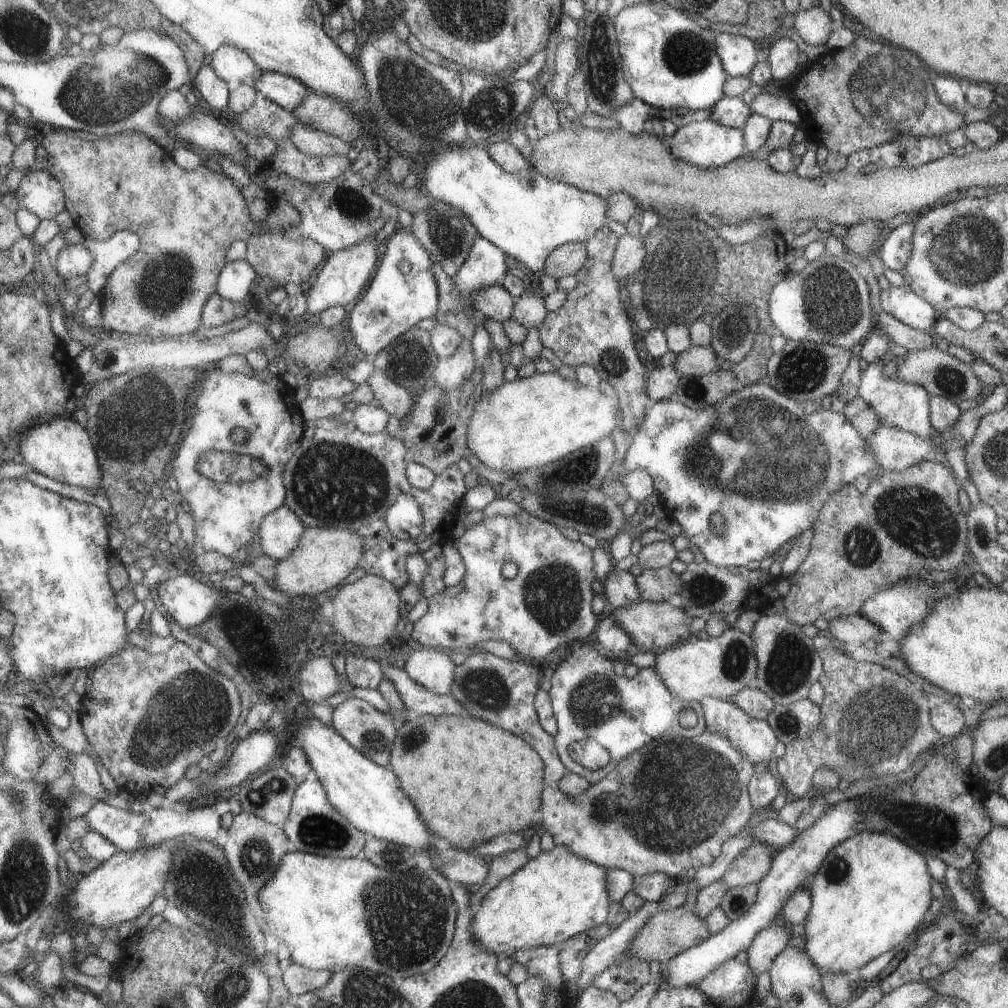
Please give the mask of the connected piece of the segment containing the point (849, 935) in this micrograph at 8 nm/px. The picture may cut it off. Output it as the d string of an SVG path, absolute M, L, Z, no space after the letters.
M868 829L855 831L843 842L836 844L825 854L817 872L813 875L813 879L809 880L806 885L806 889L810 896L810 907L805 922L803 922L803 938L805 940L802 951L805 952L807 958L813 962L813 964L822 970L823 972L835 972L835 974L844 974L851 972L851 970L859 970L862 966L865 966L867 962L873 960L873 958L895 948L898 944L901 944L909 934L923 922L923 915L925 914L929 904L931 902L931 891L930 891L931 876L927 872L927 864L925 864L925 857L915 852L913 848L909 848L909 844L901 842L895 836L885 834L885 832L869 832Z

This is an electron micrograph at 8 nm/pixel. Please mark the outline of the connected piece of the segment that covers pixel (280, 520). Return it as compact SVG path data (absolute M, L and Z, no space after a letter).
M283 505L270 512L260 526L258 545L260 552L277 560L289 558L308 530L308 525L290 506Z

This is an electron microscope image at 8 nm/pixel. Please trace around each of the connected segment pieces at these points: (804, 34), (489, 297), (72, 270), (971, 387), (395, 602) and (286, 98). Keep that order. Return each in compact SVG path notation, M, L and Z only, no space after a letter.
M820 6L798 9L791 22L791 28L795 32L793 37L805 44L823 45L833 27L829 14Z
M497 283L491 287L481 288L472 296L471 306L475 311L479 311L484 318L503 322L511 318L514 300L509 293Z
M84 244L63 246L54 261L57 272L65 280L86 275L95 262L95 256L85 248Z
M934 345L915 352L905 352L902 360L895 361L895 378L918 384L929 395L947 398L957 406L962 405L963 400L974 399L981 393L982 387L981 382L971 372L969 363L963 363L945 351L937 350Z
M364 575L361 579L340 588L332 600L332 628L344 641L366 646L381 646L397 635L397 624L405 614L400 589L379 575Z
M261 71L261 76L253 85L263 97L292 111L300 107L309 94L312 94L305 82L280 72Z

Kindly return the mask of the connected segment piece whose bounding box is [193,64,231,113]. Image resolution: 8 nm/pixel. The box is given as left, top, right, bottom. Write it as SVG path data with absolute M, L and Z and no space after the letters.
M204 65L194 77L193 84L212 110L228 113L231 92L225 80L213 70L213 66Z

